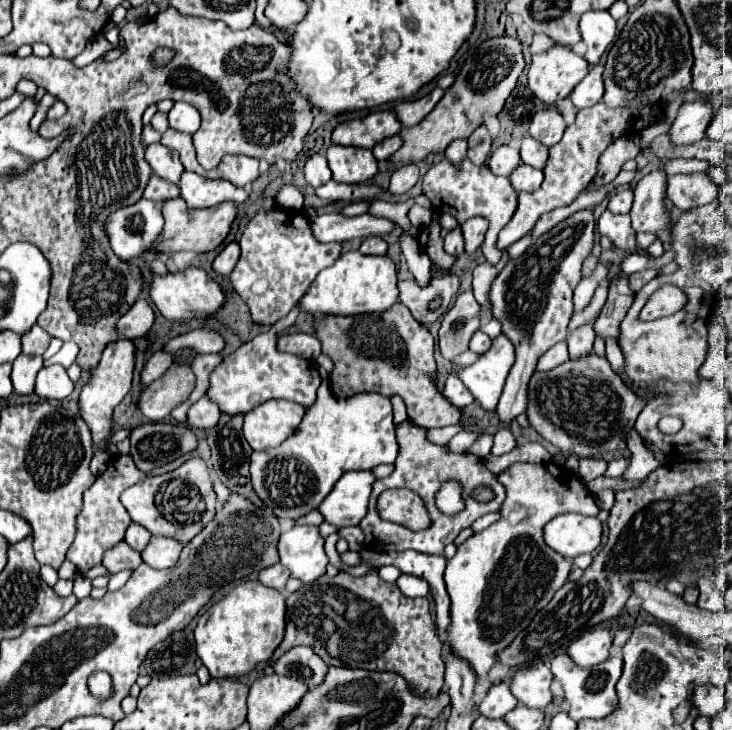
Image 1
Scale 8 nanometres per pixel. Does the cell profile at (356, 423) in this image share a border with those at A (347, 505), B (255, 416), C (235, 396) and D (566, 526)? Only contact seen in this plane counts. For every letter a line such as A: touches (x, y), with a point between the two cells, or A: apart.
A: touches (339, 479)
B: touches (286, 438)
C: touches (316, 394)
D: apart

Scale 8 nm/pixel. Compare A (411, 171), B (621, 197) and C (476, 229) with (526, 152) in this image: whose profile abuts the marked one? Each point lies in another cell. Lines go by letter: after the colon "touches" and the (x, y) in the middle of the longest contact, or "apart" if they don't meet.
A: apart
B: apart
C: apart

